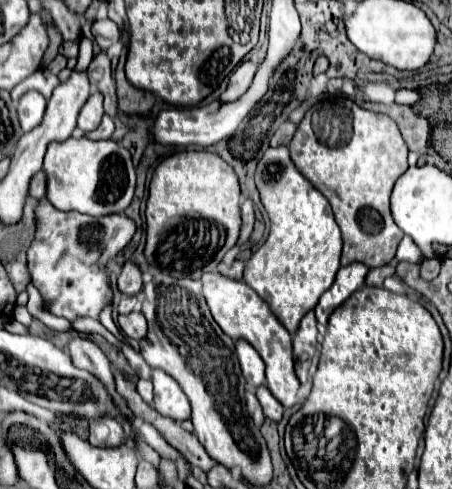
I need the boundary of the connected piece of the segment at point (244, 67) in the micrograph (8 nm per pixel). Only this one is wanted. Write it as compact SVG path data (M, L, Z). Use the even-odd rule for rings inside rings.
M242 62L234 72L232 72L232 76L230 76L230 82L228 82L228 88L226 88L226 92L222 92L220 94L220 102L234 102L234 100L238 100L246 90L248 90L248 86L250 86L250 82L252 82L252 78L254 78L254 72L256 72L256 64L252 64L252 62Z

